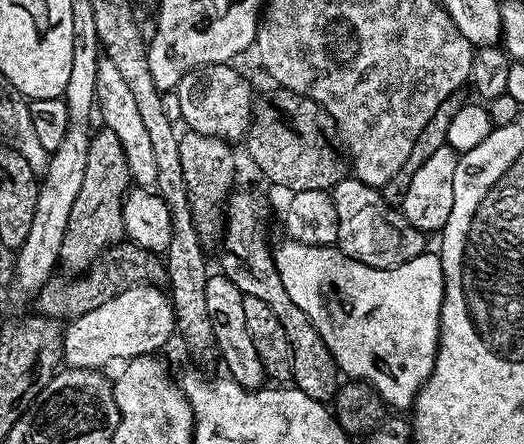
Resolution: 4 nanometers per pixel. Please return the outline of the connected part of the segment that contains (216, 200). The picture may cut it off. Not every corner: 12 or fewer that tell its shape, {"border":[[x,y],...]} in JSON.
{"border":[[179,134],[186,195],[205,250],[223,242],[236,153]]}

